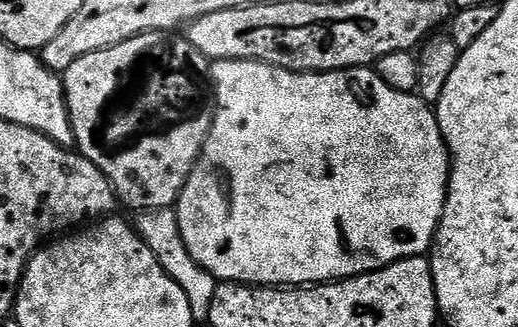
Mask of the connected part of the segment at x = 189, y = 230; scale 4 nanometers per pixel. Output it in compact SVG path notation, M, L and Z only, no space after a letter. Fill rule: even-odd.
M214 61L211 65L211 76L215 86L217 113L213 116L213 126L207 135L203 151L179 195L175 208L179 219L179 231L183 231L183 243L187 243L187 251L191 251L191 259L195 259L195 263L199 263L199 267L207 270L212 277L217 278L218 282L240 283L254 287L312 287L322 283L343 281L347 277L358 277L360 273L374 273L376 269L382 269L388 262L402 261L408 257L424 257L432 250L433 236L437 233L441 216L445 210L445 196L449 193L449 166L451 164L449 148L445 145L432 104L425 102L416 92L404 93L387 87L387 83L383 83L380 75L369 67L336 69L330 73L292 73L262 61Z

